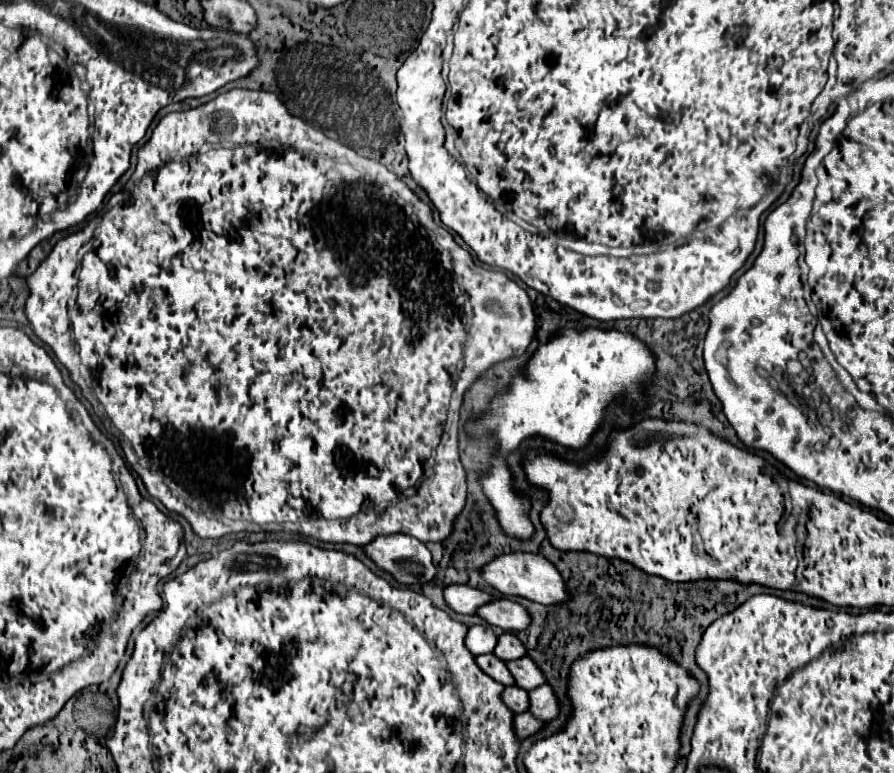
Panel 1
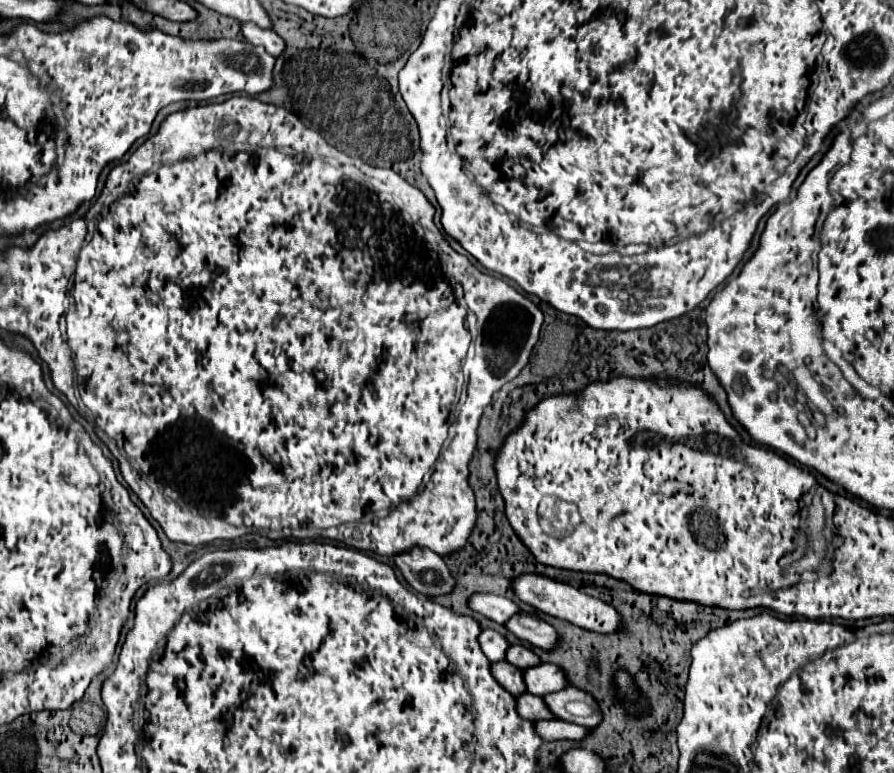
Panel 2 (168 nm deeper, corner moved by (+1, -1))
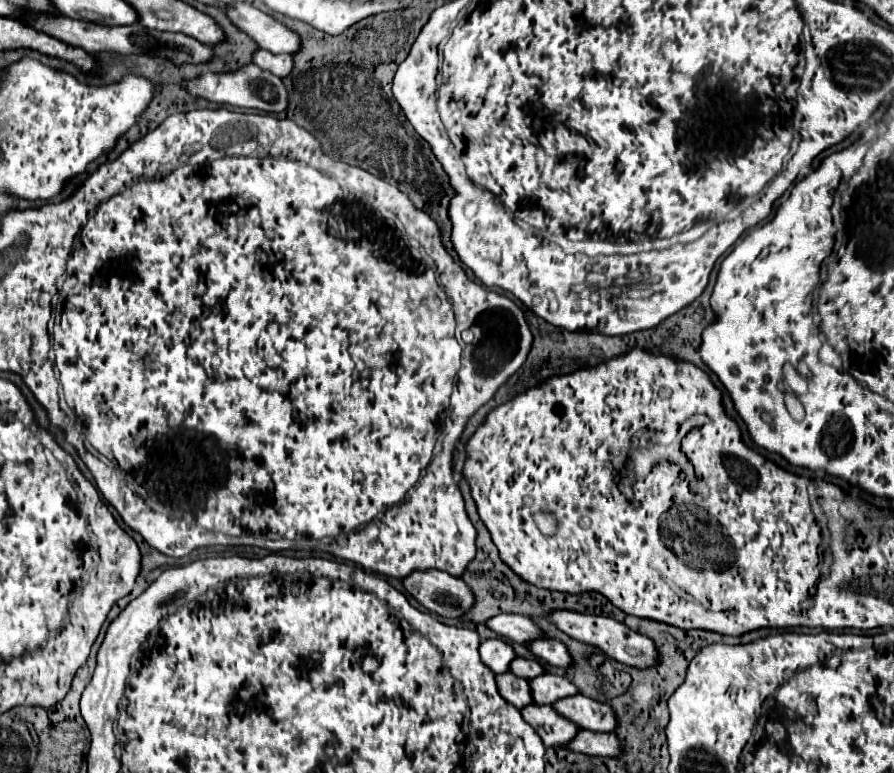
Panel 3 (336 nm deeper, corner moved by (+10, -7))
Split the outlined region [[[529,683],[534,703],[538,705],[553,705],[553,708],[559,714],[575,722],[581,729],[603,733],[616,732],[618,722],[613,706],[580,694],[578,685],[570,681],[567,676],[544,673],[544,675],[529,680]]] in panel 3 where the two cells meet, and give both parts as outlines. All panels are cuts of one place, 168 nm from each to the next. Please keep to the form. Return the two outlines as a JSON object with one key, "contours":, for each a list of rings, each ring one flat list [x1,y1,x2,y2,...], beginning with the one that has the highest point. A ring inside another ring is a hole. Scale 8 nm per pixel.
{"contours":[[[544,673,533,680,529,680,532,699,538,705,553,705,567,696,580,693,578,685,570,681,567,676]],[[579,693,556,701,553,708,581,729,603,733,616,732,616,713,613,706,606,702,599,702]]]}

